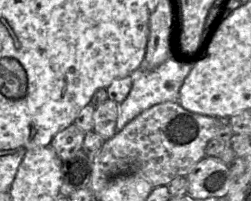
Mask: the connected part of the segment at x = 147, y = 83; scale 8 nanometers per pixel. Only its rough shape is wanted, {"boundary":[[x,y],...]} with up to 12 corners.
{"boundary":[[179,55],[130,75],[117,131],[154,105],[178,102],[194,63]]}

